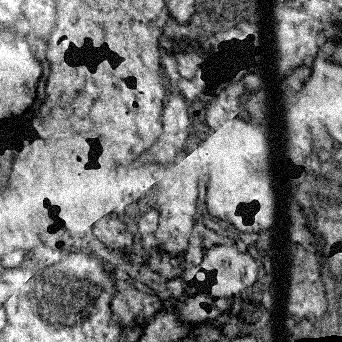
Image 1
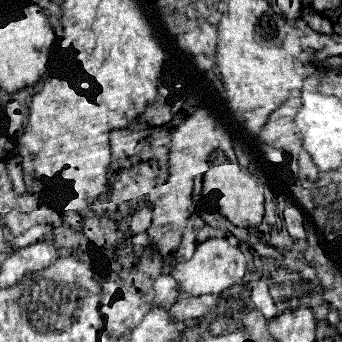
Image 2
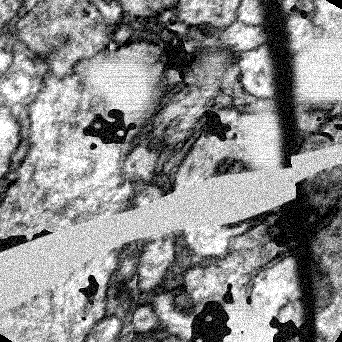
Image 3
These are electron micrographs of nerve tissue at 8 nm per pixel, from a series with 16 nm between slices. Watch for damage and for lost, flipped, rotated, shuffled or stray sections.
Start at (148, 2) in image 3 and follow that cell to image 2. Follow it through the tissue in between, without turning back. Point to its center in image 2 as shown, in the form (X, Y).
(50, 337)

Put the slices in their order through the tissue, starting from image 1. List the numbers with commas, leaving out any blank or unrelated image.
1, 2, 3

